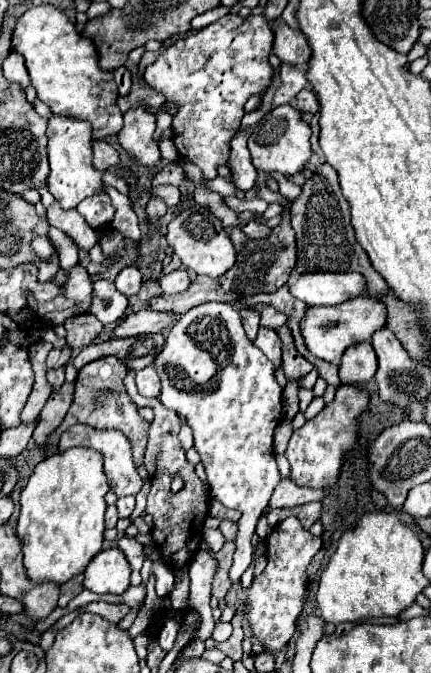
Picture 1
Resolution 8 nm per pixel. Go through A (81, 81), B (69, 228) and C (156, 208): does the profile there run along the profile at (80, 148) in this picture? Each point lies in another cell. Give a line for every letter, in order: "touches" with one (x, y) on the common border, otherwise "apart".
A: touches (77, 119)
B: touches (62, 208)
C: apart

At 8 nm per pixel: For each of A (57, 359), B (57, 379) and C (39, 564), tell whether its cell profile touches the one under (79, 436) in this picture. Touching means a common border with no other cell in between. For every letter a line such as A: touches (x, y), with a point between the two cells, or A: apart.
A: apart
B: apart
C: touches (99, 452)

